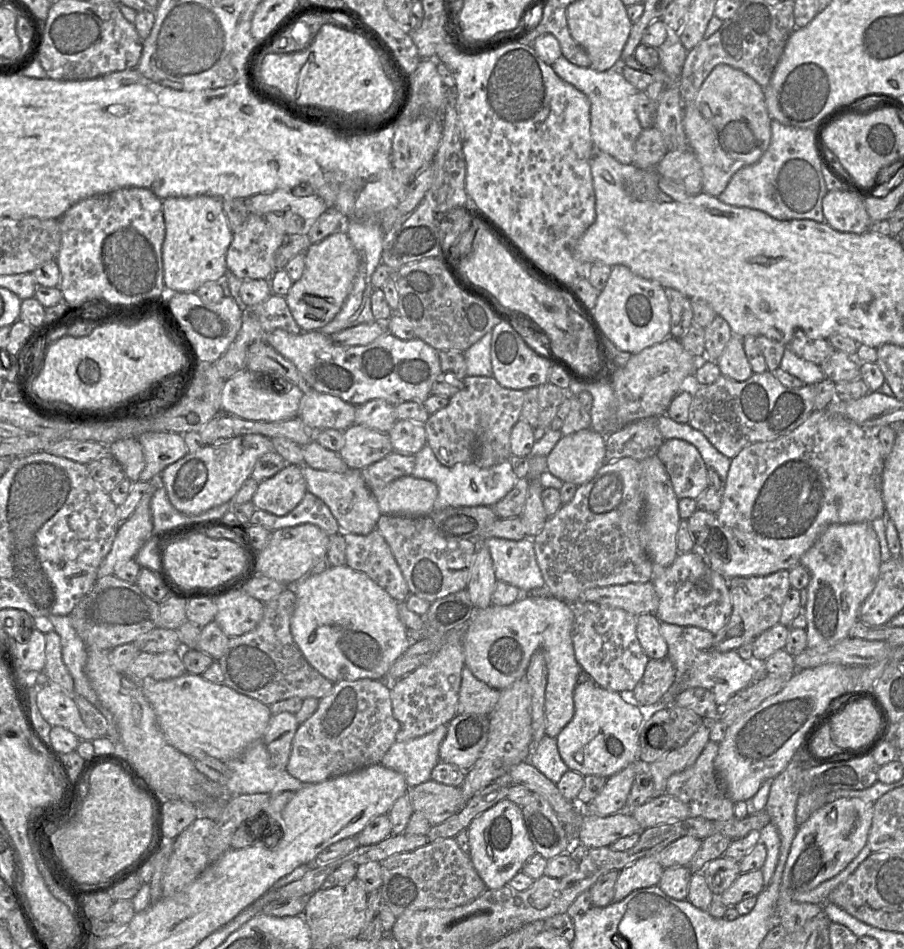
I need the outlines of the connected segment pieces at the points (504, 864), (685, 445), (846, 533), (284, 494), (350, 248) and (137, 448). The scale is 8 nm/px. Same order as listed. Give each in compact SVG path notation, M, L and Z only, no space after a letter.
M507 798L477 816L468 826L470 859L487 889L500 889L536 853L525 826L522 808Z
M677 438L664 440L656 455L665 466L678 499L697 499L708 488L707 466L697 448L691 443Z
M859 522L859 523L851 523L851 524L832 524L828 526L824 532L820 535L817 541L810 547L801 557L799 564L804 566L810 575L810 581L807 585L807 603L805 606L806 610L806 633L807 633L807 647L808 648L830 648L836 644L838 644L843 639L849 637L849 632L854 623L858 620L858 611L861 604L864 600L870 595L872 590L875 587L876 581L879 575L879 569L881 565L881 553L880 553L880 545L874 531L872 524L870 522Z
M287 464L271 478L259 483L251 502L258 510L285 516L302 501L307 492L301 467Z
M339 229L305 251L305 267L301 278L295 281L285 296L290 312L303 332L319 331L331 322L341 310L352 289L359 268L359 255L344 229Z
M125 438L109 445L109 455L122 467L131 482L139 481L145 468L145 457L137 438Z

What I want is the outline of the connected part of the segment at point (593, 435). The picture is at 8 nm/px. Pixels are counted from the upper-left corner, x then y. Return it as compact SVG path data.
M591 428L562 435L547 456L547 470L563 482L580 486L605 464L605 437Z

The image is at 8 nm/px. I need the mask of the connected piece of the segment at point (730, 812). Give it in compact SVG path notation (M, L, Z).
M710 740L693 766L671 775L667 780L666 794L686 804L690 810L690 817L703 817L713 821L735 818L735 803L728 797L714 767L718 746L719 744Z

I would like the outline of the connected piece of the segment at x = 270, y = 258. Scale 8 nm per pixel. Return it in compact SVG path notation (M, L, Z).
M249 213L243 228L233 233L232 242L226 254L228 272L237 278L270 279L275 272L275 252L284 240L285 234L277 232L262 217Z

